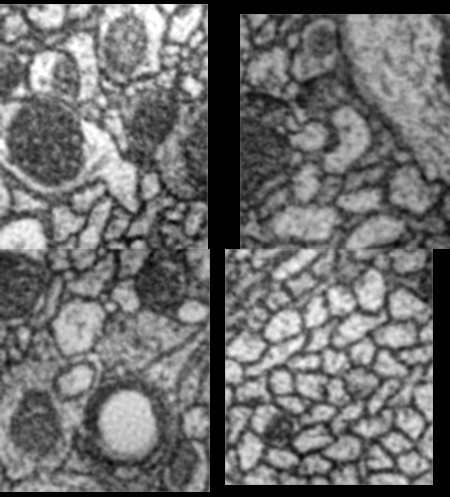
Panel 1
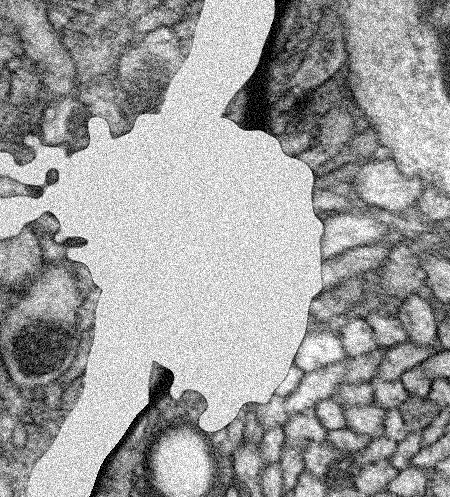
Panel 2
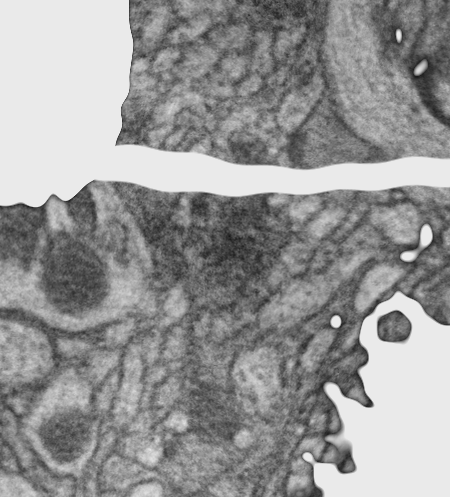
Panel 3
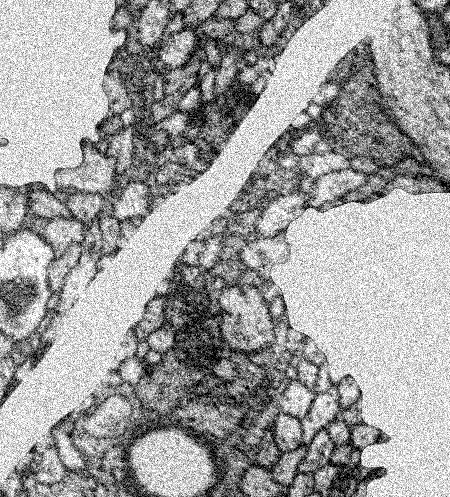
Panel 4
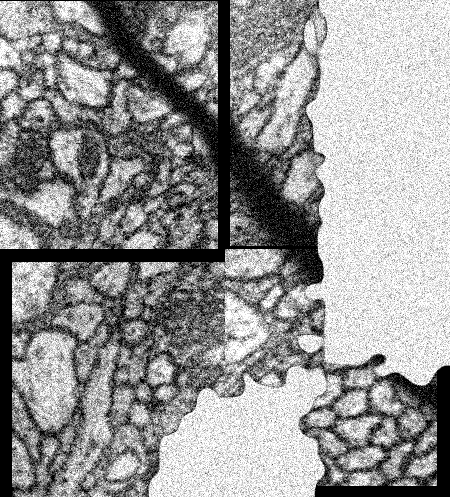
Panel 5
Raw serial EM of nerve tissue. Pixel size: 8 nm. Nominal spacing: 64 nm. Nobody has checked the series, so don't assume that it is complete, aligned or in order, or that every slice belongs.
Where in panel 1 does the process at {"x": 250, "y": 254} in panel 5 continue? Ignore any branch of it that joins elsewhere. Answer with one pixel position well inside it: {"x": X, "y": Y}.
{"x": 301, "y": 222}

